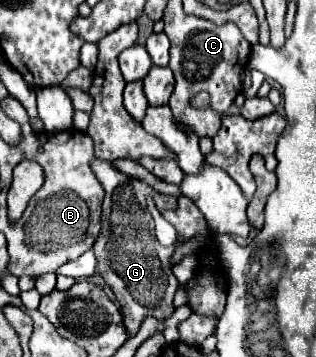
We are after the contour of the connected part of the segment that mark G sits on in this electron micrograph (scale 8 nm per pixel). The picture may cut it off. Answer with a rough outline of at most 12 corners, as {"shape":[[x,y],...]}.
{"shape":[[93,159],[105,189],[93,243],[97,273],[135,335],[169,319],[179,287],[147,197],[159,195]]}

